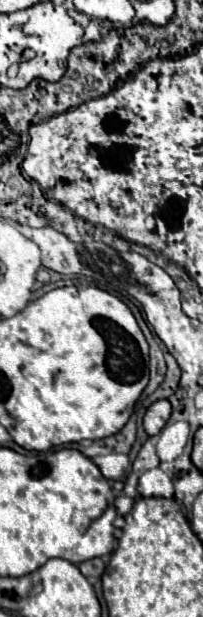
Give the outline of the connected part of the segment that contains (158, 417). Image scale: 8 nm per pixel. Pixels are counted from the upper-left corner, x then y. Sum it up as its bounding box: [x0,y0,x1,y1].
[143,399,171,435]

